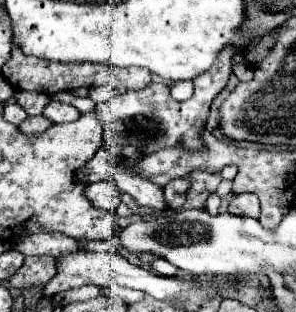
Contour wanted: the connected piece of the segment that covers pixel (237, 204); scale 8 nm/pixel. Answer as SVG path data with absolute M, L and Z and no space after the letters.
M237 194L237 196L233 196L233 200L229 202L229 212L235 214L235 216L259 218L259 214L261 214L261 204L259 204L257 196L253 196L253 194Z

